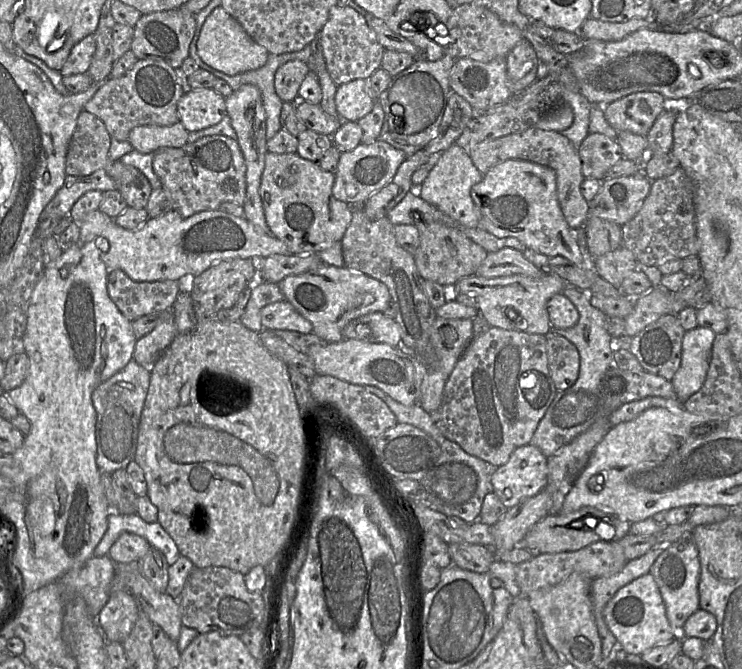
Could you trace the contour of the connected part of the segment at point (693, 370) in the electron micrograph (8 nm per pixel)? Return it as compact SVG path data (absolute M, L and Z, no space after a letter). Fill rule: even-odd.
M700 326L685 332L680 367L671 380L676 397L681 403L702 387L715 336L712 330Z

